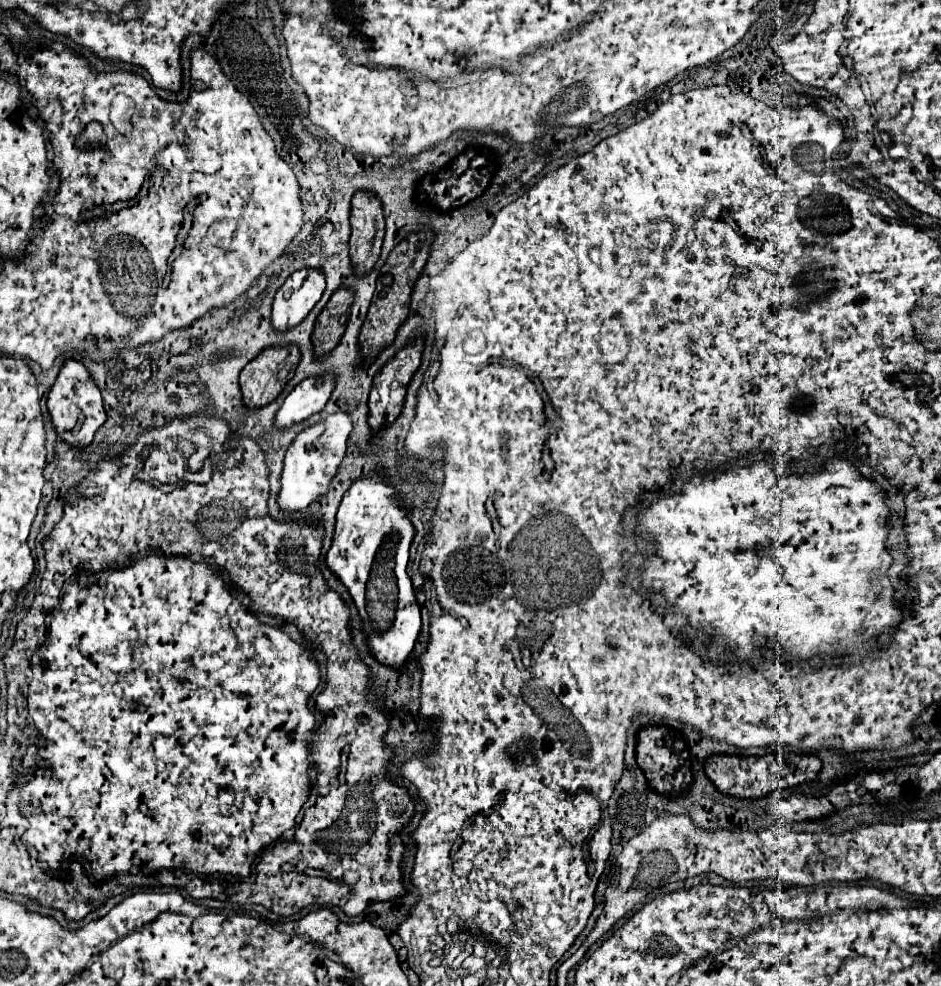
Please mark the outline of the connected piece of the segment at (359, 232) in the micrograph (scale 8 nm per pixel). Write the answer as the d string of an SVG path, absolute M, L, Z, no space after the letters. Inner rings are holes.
M356 191L352 197L350 223L350 257L356 273L364 275L372 271L382 249L384 211L380 199L370 191Z

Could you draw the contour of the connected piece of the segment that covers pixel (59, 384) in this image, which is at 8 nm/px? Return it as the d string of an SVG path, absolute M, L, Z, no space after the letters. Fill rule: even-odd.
M66 359L66 363L62 365L62 369L56 377L56 383L52 385L50 395L48 395L48 409L50 409L52 423L54 423L60 439L74 447L90 445L98 427L106 421L100 389L92 381L88 369L76 359Z

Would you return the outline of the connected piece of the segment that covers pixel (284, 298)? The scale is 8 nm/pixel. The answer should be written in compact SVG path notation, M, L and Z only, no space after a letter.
M318 269L294 271L274 297L272 325L278 331L286 331L298 325L320 301L324 287L326 279Z

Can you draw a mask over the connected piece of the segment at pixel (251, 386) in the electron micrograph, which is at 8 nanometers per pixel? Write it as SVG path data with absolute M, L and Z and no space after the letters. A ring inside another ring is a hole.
M296 345L266 347L244 367L240 375L240 387L246 407L262 407L274 401L284 385L292 379L298 363L300 349Z

